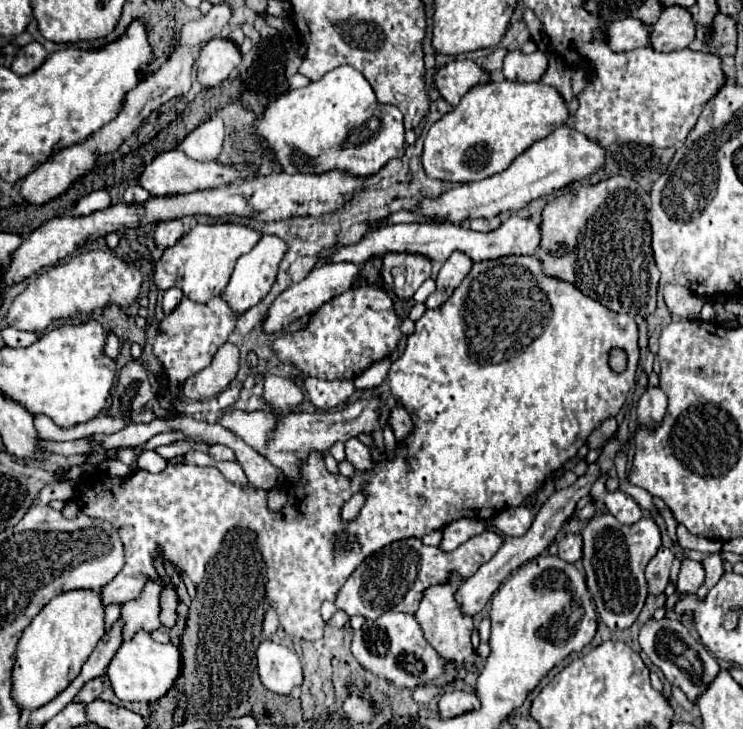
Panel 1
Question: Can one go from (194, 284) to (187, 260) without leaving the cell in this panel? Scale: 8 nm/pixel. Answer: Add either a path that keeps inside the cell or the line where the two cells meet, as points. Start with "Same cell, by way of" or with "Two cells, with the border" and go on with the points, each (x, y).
Same cell, by way of (189, 272)

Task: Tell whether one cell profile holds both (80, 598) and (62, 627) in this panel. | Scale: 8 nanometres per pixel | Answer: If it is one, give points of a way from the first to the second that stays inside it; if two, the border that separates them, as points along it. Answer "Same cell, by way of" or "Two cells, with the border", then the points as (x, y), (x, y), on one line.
Same cell, by way of (68, 613)

